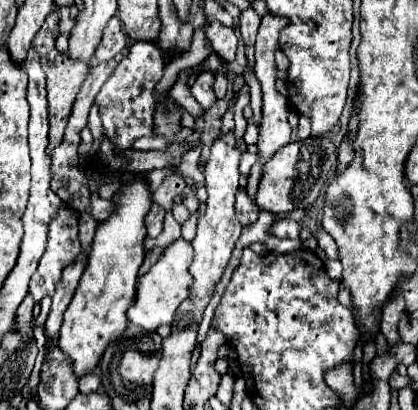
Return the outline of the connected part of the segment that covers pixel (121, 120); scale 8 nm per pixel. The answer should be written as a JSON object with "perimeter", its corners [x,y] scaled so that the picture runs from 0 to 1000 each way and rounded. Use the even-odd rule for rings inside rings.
{"perimeter":[[[323,102],[309,117],[309,137],[289,141],[266,190],[246,205],[227,249],[237,254],[251,332],[280,361],[309,366],[318,346],[342,332],[371,332],[366,322],[366,215],[385,195],[395,166],[385,122],[361,102]]]}

